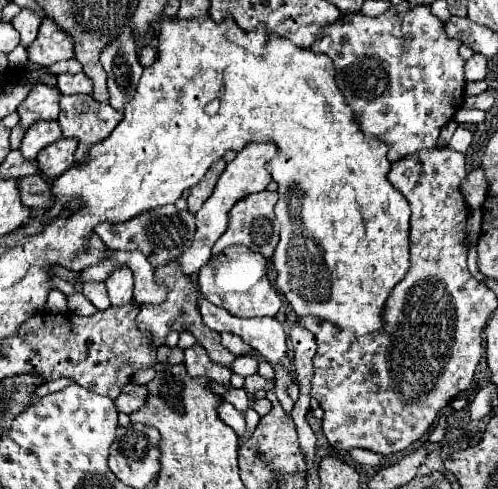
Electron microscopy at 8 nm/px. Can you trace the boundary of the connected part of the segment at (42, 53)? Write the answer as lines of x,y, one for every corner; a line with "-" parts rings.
49,17
41,21
39,35
27,47
27,61
35,63
39,67
51,67
57,61
71,59
73,57
73,37
59,29
57,23

